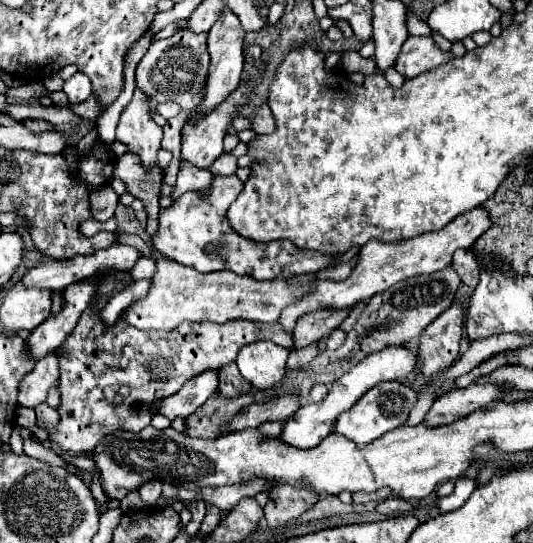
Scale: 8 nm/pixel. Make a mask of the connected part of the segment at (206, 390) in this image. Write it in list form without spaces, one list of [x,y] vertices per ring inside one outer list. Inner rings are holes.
[[[207,370],[205,374],[199,374],[197,378],[189,380],[177,394],[163,398],[161,402],[151,404],[137,404],[137,410],[149,410],[151,414],[161,414],[169,420],[175,420],[179,416],[193,414],[215,390],[217,390],[217,370]]]

